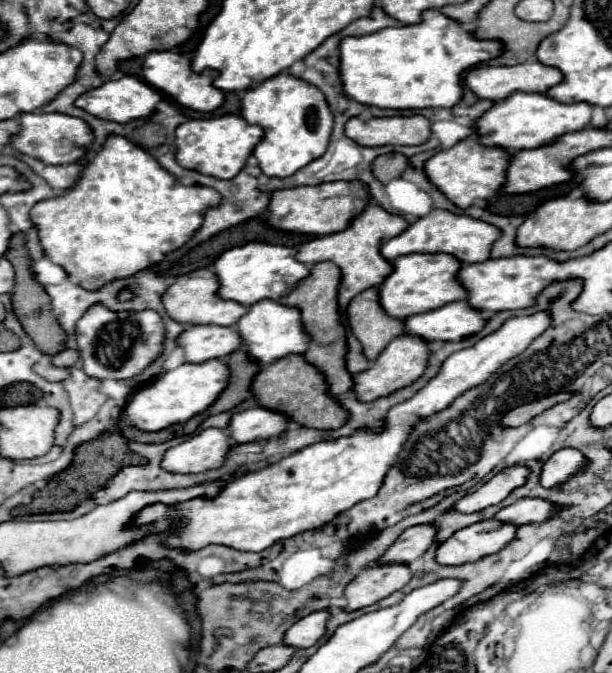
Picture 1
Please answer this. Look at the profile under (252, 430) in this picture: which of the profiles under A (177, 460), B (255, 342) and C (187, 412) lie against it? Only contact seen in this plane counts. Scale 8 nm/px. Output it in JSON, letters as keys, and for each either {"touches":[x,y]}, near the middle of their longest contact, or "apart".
{"A":{"touches":[228,436]},"B":"apart","C":"apart"}

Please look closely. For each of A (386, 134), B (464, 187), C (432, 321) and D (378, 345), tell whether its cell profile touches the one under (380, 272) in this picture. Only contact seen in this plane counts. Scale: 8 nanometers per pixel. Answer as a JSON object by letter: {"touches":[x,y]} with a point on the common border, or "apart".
{"A":"apart","B":"apart","C":"apart","D":{"touches":[359,292]}}

